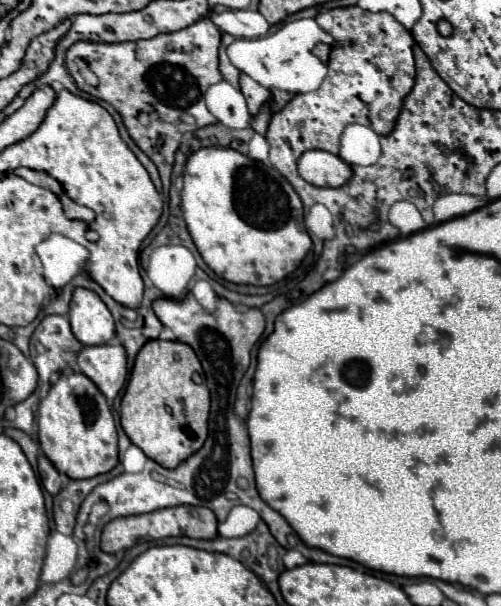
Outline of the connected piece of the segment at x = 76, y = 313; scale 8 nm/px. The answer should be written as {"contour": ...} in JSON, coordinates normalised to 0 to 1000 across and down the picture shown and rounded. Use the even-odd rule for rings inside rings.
{"contour":[[[152,477],[140,497],[136,517],[144,550],[164,569],[208,569],[224,566],[232,556],[228,550],[228,526],[204,493],[172,477]]]}

